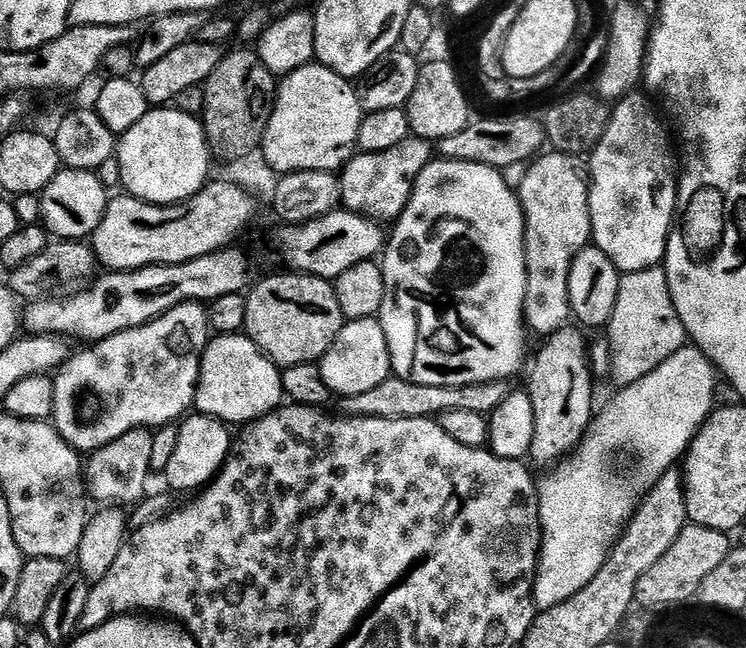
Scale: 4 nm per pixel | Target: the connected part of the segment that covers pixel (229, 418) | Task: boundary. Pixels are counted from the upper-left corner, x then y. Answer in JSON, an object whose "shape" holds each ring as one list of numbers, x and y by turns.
{"shape":[[216,334,204,347,200,381,196,383,195,411,223,420,229,426,251,424,276,411,285,399,281,369,244,334]]}

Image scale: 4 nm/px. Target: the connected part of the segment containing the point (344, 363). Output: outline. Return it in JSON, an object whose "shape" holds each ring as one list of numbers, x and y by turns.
{"shape":[[376,318,347,321,338,338,334,338,328,353,318,363,322,378,326,378,326,386,330,386,332,393,340,398,366,394,366,390,382,386,382,382,393,375,390,346,386,346,386,330,382,330]]}

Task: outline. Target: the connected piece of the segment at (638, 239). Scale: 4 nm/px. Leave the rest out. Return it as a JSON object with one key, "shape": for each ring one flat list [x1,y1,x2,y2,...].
{"shape":[[629,94,619,101,611,109,608,125,598,142,598,146,591,153,590,159,590,214,592,215,592,240,595,247,601,248,614,262,614,266,619,268,621,273,633,272,634,270,646,270,663,265,664,252,668,249,668,235,672,233,672,221,676,219,676,194,678,191,678,160,672,157,672,144,668,141,668,136,664,133,664,128,660,125,658,117,652,113,652,108,640,97,640,94]]}

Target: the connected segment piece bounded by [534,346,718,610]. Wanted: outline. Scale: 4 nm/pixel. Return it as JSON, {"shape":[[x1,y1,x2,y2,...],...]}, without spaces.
{"shape":[[686,346,682,350,678,350,678,354,674,354,674,358,666,358,666,362,662,362,662,366,658,366,658,370,654,370,654,374,646,374,646,378,638,378,638,382,619,389,615,393,617,396,601,412,599,409,595,413,592,423,588,425,588,433,585,434,580,445,576,447,576,451,565,456,549,471,553,472,545,480,539,481,540,529,544,535,544,540,540,543,540,564,536,568,536,581,534,582,534,598,536,599,537,609,553,608,562,602,566,602,566,598,574,598,574,594,578,594,578,590,586,587,594,578,594,574,598,574,598,570,602,570,609,552,612,551,613,544,616,543,622,529,639,508,641,500,648,495,649,490,658,482,658,478,662,478,662,474,666,474,671,468,677,467,683,461,684,454,692,445,692,440,698,434,698,430,712,415,716,408,714,388,717,381,717,370,708,361,706,354,702,354,694,346]]}

